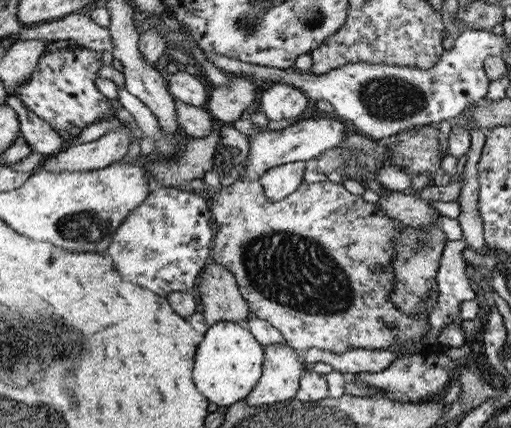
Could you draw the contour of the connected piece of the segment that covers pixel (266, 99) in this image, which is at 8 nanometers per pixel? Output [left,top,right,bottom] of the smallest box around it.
[258,83,308,121]

